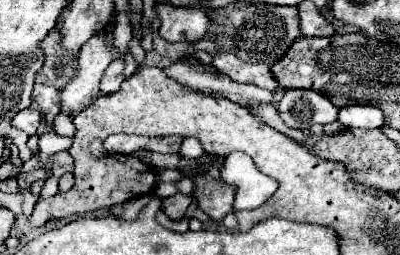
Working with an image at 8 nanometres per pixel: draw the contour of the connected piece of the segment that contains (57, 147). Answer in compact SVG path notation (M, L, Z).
M45 133L39 137L39 155L31 157L27 163L23 163L19 167L18 174L26 173L35 169L37 165L45 165L47 171L51 171L51 165L49 165L49 157L57 151L63 151L63 149L69 149L71 147L71 139L69 137L61 137L61 135L55 135L55 133Z

